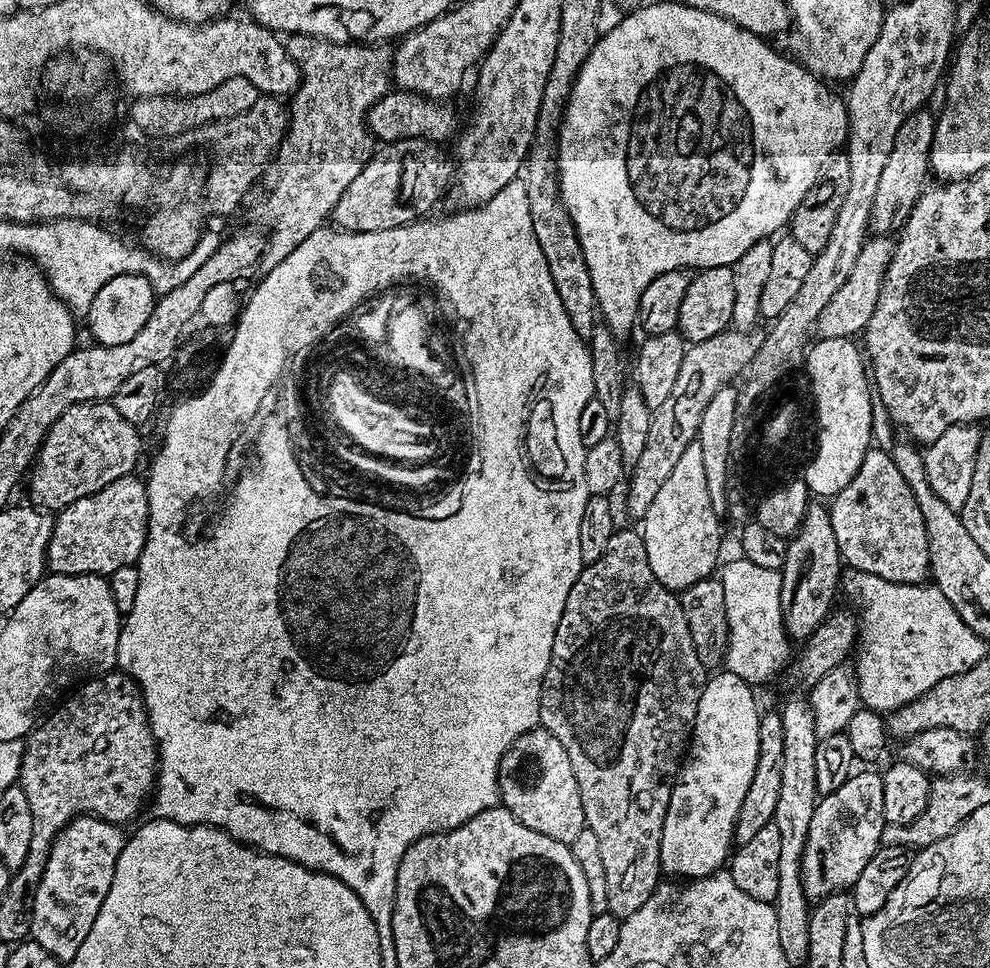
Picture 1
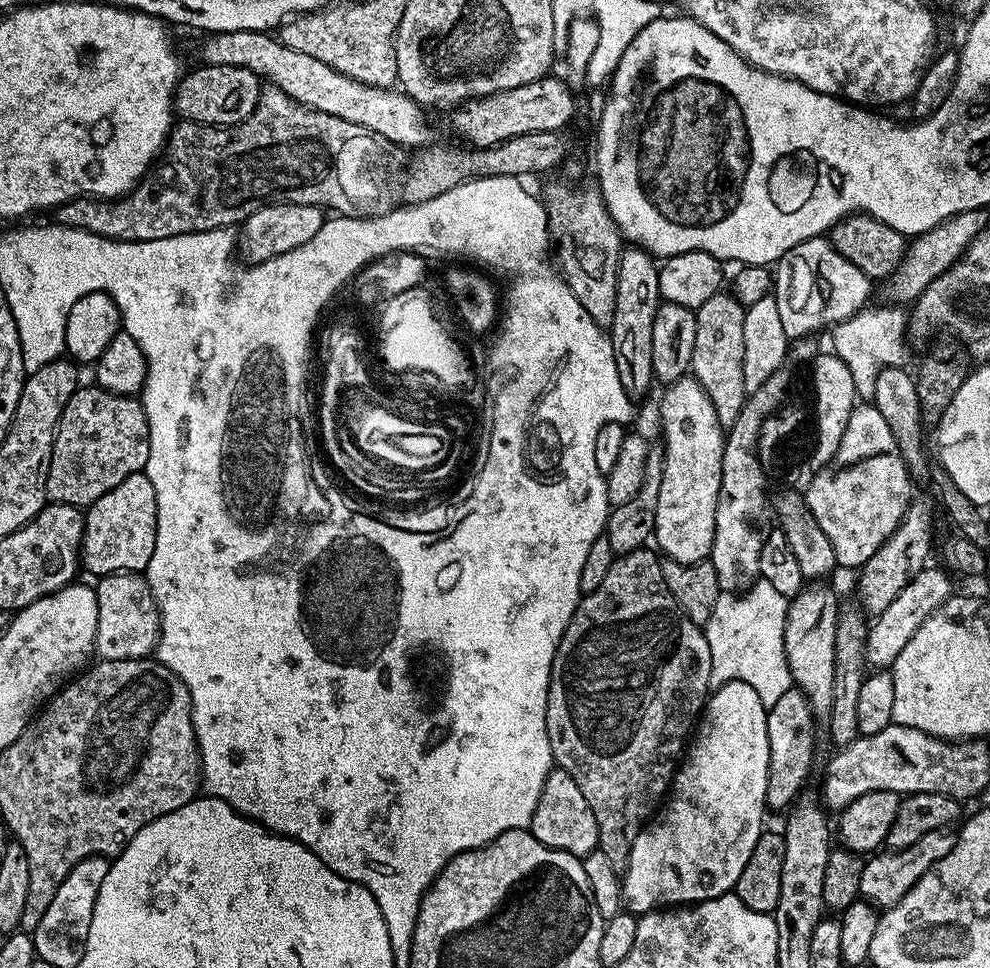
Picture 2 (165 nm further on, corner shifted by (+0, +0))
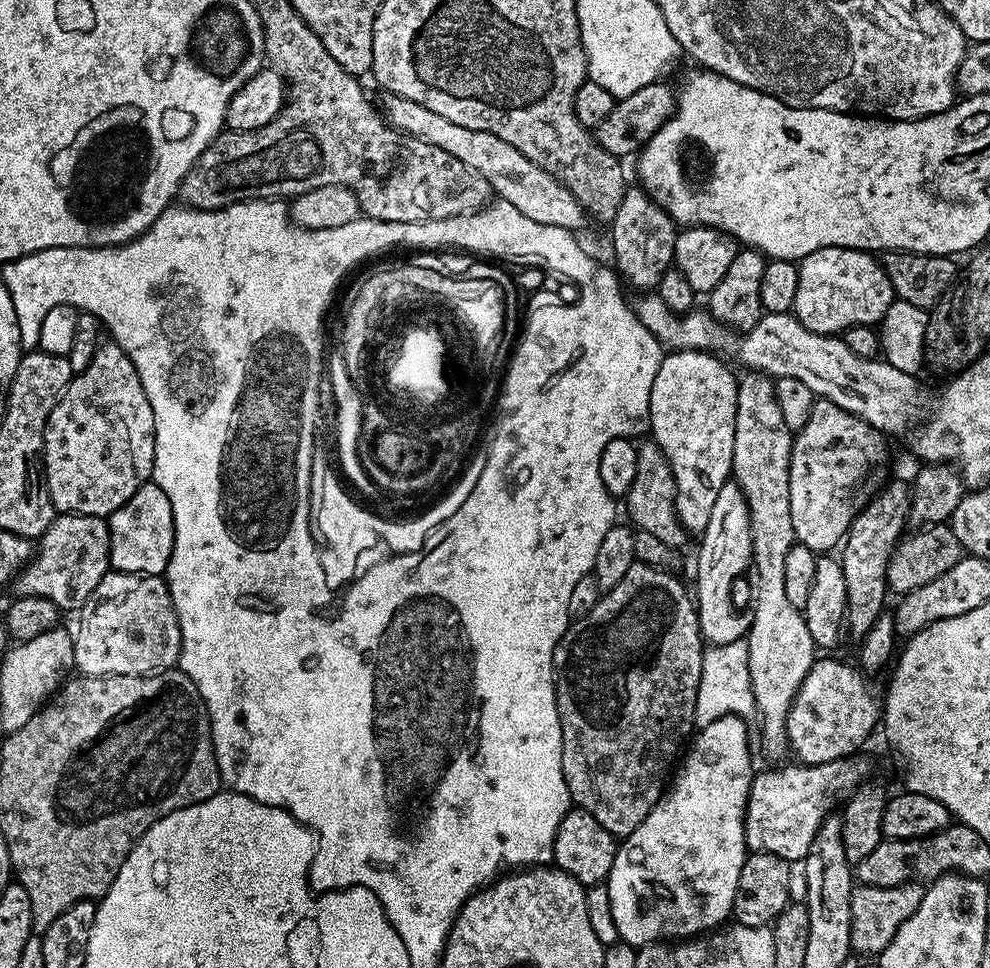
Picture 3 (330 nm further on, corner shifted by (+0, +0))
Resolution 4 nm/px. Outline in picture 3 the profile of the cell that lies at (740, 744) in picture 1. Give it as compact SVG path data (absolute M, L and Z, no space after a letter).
M723 716L703 725L691 737L682 756L684 765L675 769L654 810L650 810L642 826L623 837L617 847L606 887L610 894L610 910L614 910L614 926L618 926L623 943L639 950L645 944L668 942L673 938L696 938L721 927L732 916L738 874L742 874L742 866L749 855L744 815L754 767L748 728L744 724L747 724L745 717Z

